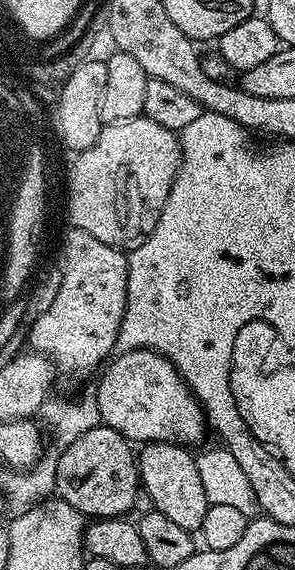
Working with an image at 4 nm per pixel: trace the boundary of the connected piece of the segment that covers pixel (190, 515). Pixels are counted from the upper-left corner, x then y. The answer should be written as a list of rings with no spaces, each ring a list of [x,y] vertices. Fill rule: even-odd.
[[[155,440],[139,449],[136,463],[141,489],[152,502],[151,507],[194,534],[200,530],[211,504],[201,483],[197,459],[189,452],[191,451],[181,444]]]

